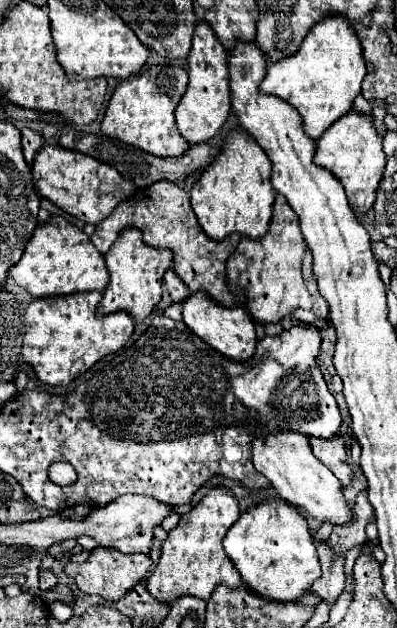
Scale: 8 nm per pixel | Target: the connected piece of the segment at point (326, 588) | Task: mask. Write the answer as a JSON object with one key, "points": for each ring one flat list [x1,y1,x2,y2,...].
{"points":[[318,543,318,555,320,555,320,565,322,565,322,577,314,581,312,593,318,595,324,603,330,607,336,603,340,593,346,587,346,577,344,577,344,559,334,555,328,543]]}

